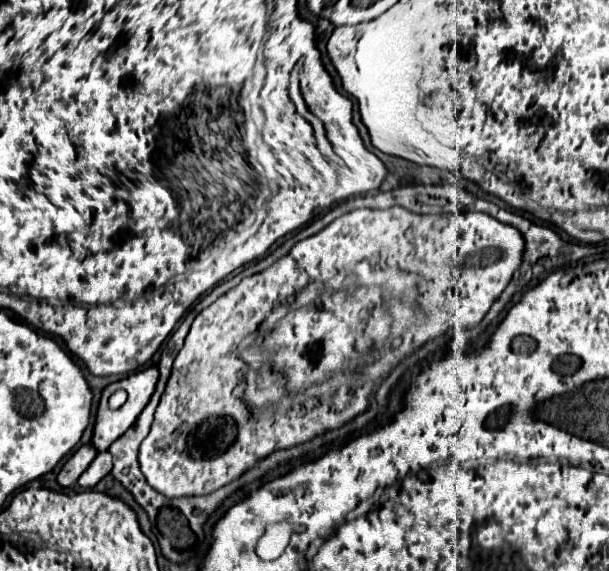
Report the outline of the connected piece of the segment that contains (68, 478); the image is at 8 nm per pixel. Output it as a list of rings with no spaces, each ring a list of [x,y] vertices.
[[[80,446],[74,452],[74,456],[62,466],[62,470],[58,474],[58,484],[62,488],[70,488],[72,484],[76,484],[76,480],[88,468],[88,464],[94,460],[94,456],[96,456],[94,446]]]

